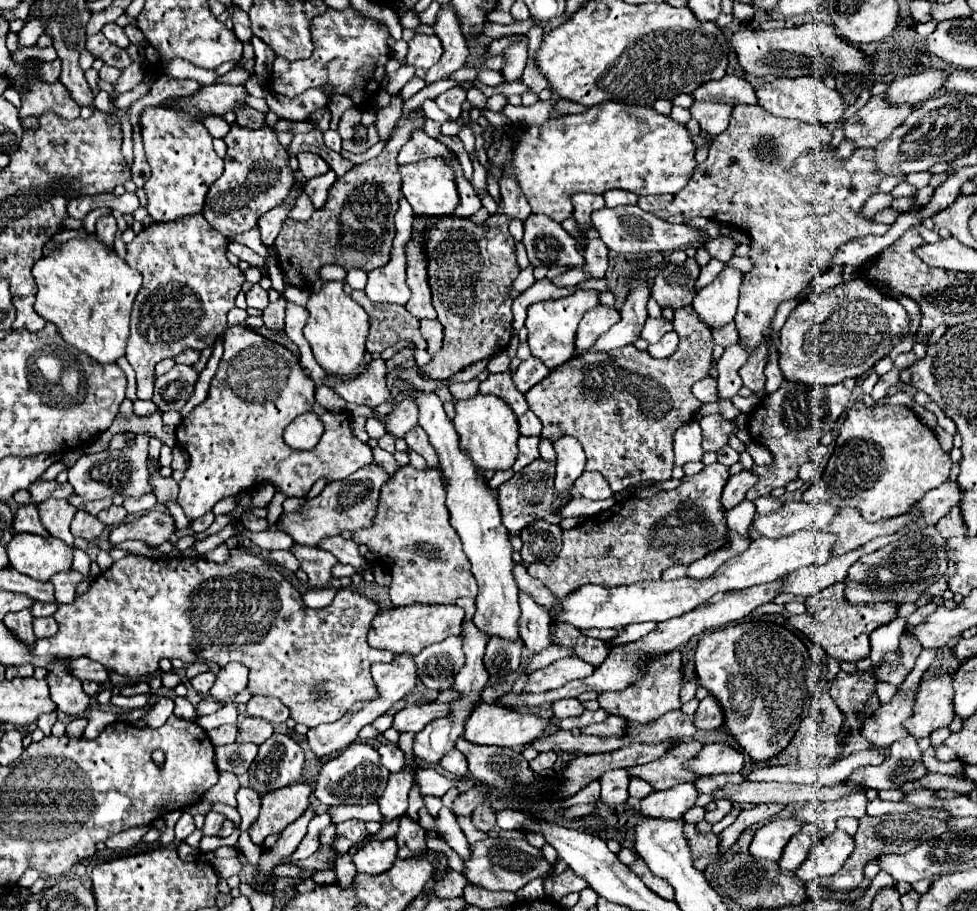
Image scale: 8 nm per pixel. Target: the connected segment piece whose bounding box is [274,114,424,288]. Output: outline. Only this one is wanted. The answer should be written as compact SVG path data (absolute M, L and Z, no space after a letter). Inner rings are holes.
M412 114L408 122L400 124L398 132L394 132L392 140L378 158L354 166L332 184L326 204L316 210L312 218L304 222L292 218L284 220L274 246L278 250L278 266L290 284L306 288L308 282L312 286L316 280L320 280L320 268L328 264L342 266L344 270L374 270L390 260L390 250L396 236L394 214L398 210L398 198L402 196L396 156L410 138L410 132L422 124L424 118L416 114Z

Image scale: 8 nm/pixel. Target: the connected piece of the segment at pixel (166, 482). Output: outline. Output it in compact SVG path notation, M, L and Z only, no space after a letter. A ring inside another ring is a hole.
M160 464L156 468L149 469L149 482L160 504L166 504L168 500L174 500L178 496L178 484L174 478L160 476Z

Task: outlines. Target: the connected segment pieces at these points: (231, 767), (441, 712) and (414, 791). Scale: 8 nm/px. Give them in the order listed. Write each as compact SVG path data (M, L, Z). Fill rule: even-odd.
M228 744L216 748L216 766L218 770L234 772L236 776L246 774L248 766L254 762L258 754L256 744Z
M422 704L422 706L406 706L394 714L392 728L396 732L420 732L430 720L438 716L446 716L448 708L444 704Z
M413 768L414 780L412 782L412 788L409 792L408 797L408 814L412 816L412 820L414 822L418 822L418 810L424 806L424 800L422 800L422 796L420 796L420 792L418 790L418 785L416 784L415 778L416 769Z

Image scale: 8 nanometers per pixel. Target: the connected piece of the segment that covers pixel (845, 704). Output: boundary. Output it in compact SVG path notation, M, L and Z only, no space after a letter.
M840 672L832 680L830 696L844 714L850 714L864 706L868 696L874 692L874 686L876 686L876 678L872 674Z

